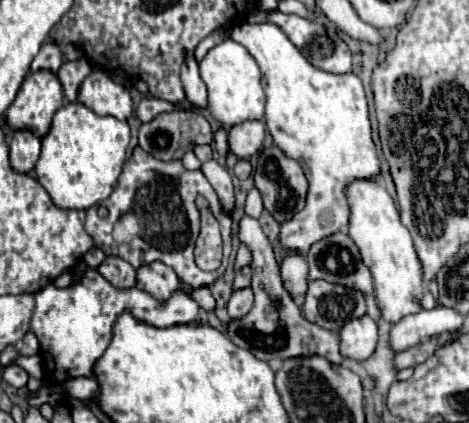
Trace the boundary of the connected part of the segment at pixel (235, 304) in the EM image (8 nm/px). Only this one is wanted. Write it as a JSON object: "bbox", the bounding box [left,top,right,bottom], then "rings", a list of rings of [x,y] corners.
{"bbox":[228,287,252,319],"rings":[[[244,287],[244,289],[236,289],[232,291],[232,297],[228,301],[228,313],[232,319],[240,319],[244,317],[250,309],[252,309],[252,289],[250,287]]]}

